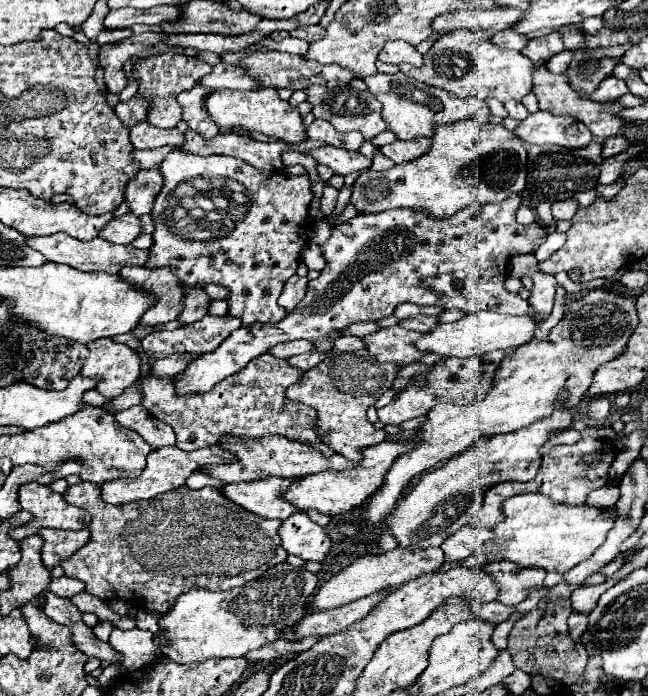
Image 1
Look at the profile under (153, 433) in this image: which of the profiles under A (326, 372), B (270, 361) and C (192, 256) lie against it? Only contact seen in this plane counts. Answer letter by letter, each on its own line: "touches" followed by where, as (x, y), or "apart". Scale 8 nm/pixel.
A: apart
B: touches (161, 421)
C: apart

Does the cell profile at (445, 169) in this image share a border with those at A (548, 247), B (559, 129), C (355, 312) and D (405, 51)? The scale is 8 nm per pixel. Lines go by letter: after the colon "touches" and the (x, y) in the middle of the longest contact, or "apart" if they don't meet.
A: apart
B: touches (517, 138)
C: touches (436, 217)
D: apart

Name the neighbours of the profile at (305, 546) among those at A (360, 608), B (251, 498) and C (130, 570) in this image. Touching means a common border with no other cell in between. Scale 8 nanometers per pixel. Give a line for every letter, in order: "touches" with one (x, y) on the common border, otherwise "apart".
A: apart
B: touches (289, 514)
C: touches (280, 539)

